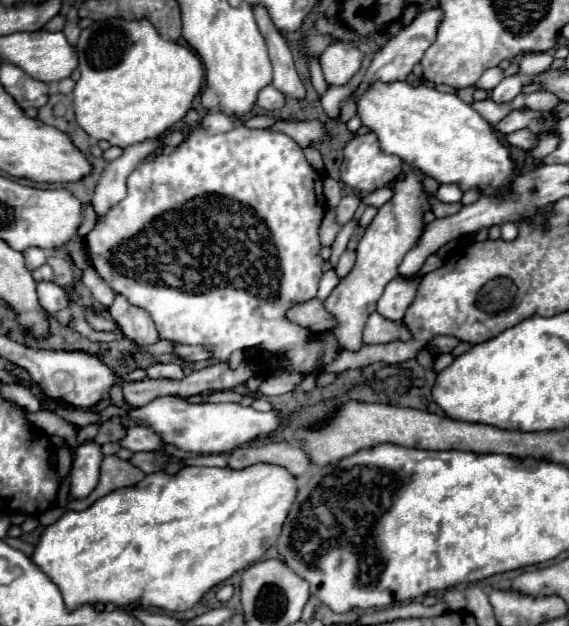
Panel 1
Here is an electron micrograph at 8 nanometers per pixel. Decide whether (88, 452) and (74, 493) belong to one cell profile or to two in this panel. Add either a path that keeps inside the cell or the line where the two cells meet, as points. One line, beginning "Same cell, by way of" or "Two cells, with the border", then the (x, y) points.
Same cell, by way of (95, 453), (87, 483)

